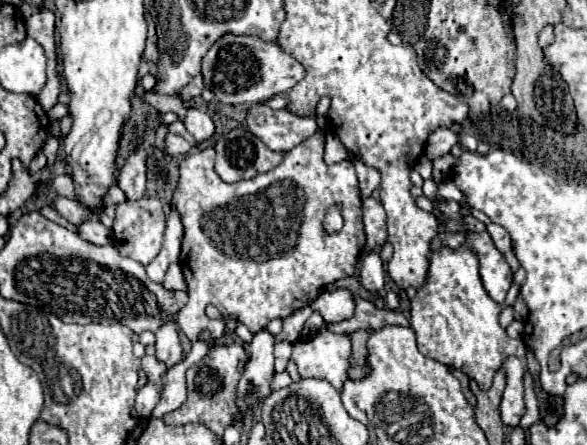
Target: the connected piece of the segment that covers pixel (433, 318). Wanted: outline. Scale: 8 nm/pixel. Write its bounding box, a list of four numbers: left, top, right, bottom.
[410,245,527,389]

